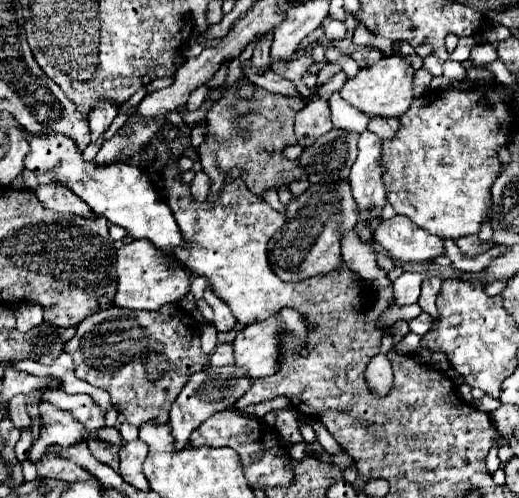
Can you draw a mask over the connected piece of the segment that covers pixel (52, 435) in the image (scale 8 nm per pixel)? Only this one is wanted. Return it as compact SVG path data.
M40 405L40 419L42 419L42 431L38 441L32 444L29 460L34 462L46 452L48 445L74 445L82 441L82 425L72 419L68 411L56 409L52 405Z

